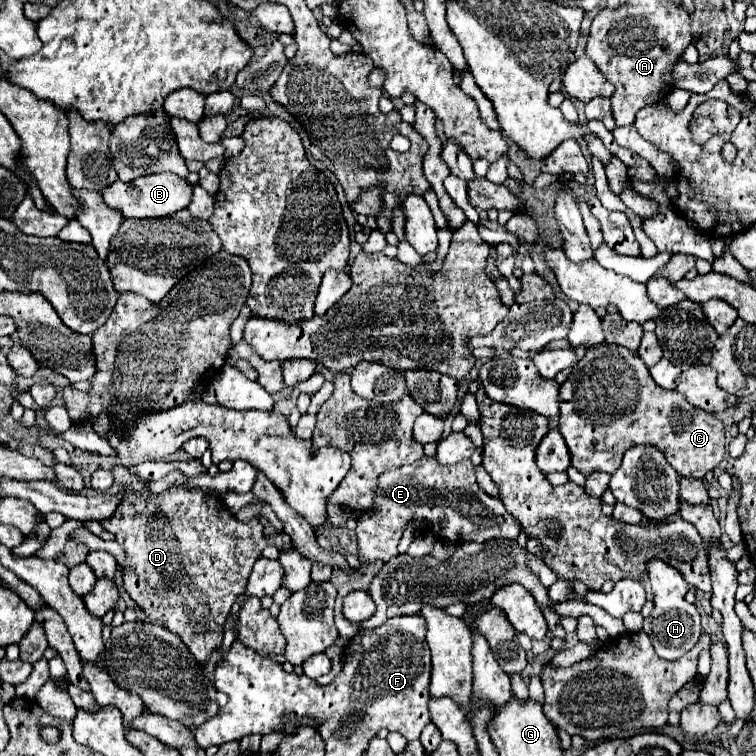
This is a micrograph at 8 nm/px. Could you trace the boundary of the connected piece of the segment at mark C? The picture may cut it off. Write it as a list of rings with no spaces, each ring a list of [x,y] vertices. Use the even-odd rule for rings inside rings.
[[[602,344],[588,348],[578,366],[570,372],[568,380],[560,386],[560,420],[558,430],[564,436],[568,450],[572,454],[572,466],[590,476],[592,472],[612,474],[620,468],[620,460],[628,448],[634,446],[654,446],[658,448],[668,464],[684,478],[704,478],[712,472],[724,458],[726,452],[726,436],[722,422],[700,408],[688,404],[680,392],[670,392],[660,388],[640,356],[628,348],[620,348],[616,344]]]

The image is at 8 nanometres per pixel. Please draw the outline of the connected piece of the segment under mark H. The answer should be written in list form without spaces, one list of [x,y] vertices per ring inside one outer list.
[[[650,560],[648,576],[650,576],[652,590],[654,590],[654,610],[648,618],[644,618],[644,632],[650,636],[652,646],[660,658],[676,660],[676,658],[684,656],[688,650],[692,650],[694,644],[698,642],[698,638],[702,634],[700,612],[696,610],[696,606],[692,606],[684,600],[690,586],[684,582],[684,578],[680,576],[680,572],[676,568],[664,564],[662,560]]]

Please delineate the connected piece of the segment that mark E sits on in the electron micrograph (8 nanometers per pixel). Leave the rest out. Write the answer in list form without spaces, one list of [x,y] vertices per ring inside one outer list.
[[[422,456],[416,464],[388,470],[376,482],[376,504],[358,518],[358,560],[362,566],[374,562],[388,562],[398,554],[398,542],[410,522],[428,522],[428,530],[442,540],[452,544],[460,542],[488,542],[494,538],[516,540],[522,532],[520,524],[502,506],[496,508],[494,518],[486,518],[476,508],[476,476],[474,464],[462,460],[458,464],[440,466],[436,458]]]

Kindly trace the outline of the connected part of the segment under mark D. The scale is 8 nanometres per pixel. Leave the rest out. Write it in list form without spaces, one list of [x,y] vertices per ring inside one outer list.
[[[116,466],[116,482],[122,484],[124,500],[118,510],[100,524],[104,530],[116,536],[116,542],[124,546],[124,590],[148,618],[178,634],[184,646],[192,652],[194,660],[206,666],[210,654],[216,652],[222,644],[224,622],[228,618],[230,606],[244,592],[244,584],[248,584],[252,564],[262,556],[262,550],[266,546],[282,548],[284,544],[290,544],[290,536],[284,532],[266,536],[258,518],[252,518],[248,522],[236,520],[236,516],[226,508],[222,496],[208,494],[200,488],[178,484],[152,496],[148,492],[148,480],[138,478],[124,466]]]

